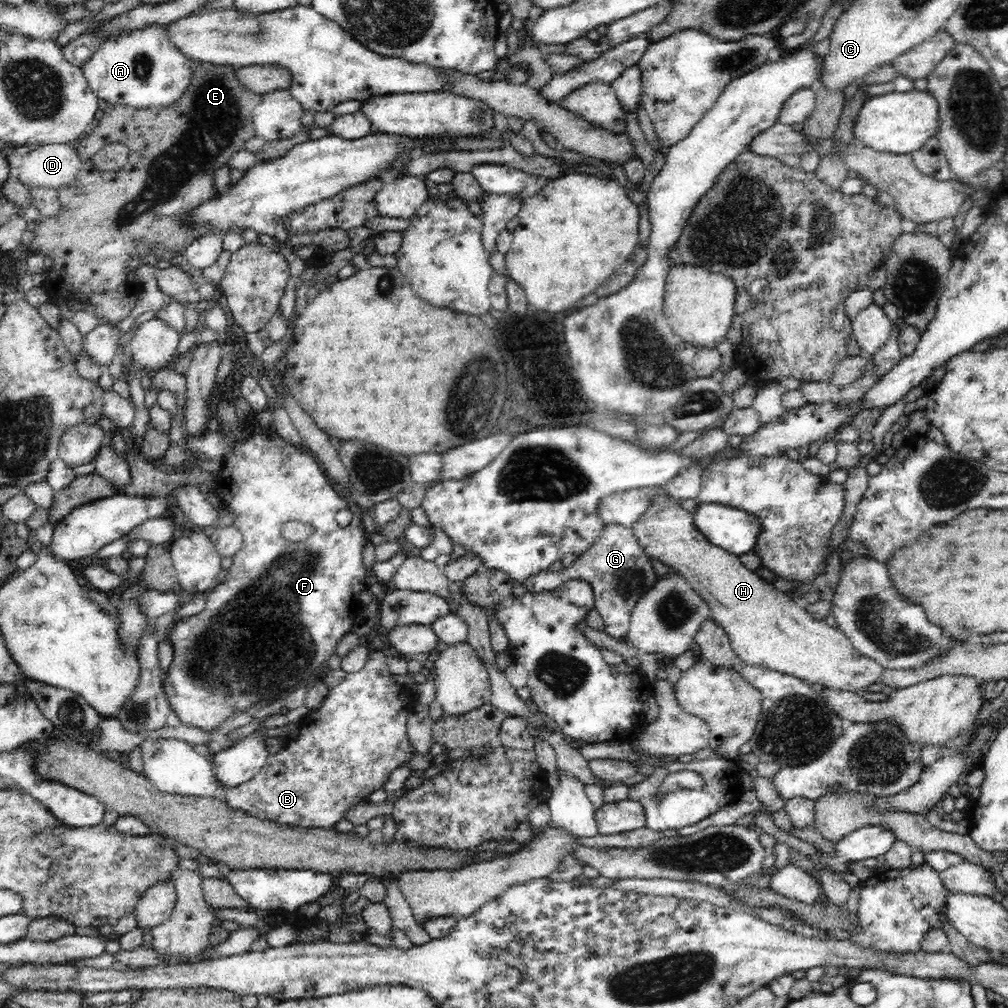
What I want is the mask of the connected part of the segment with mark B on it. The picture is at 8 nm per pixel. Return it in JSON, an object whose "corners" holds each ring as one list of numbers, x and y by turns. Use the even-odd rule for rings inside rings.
{"corners":[[374,652,360,672,346,673,346,678,329,690,322,706,311,710,300,722,302,726,298,740,293,739,284,750,269,754,266,765,252,780,228,790,225,794,228,806,278,824,332,829,344,818,342,814,348,808,368,802,372,793,381,790,392,770,416,754,407,735,408,716,415,708,408,704,410,696,402,696,402,686,394,682,386,658,388,656,384,652]]}

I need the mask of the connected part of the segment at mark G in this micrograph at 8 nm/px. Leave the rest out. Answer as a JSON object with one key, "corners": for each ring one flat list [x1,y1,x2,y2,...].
{"corners":[[610,524,602,528,594,544,577,556,572,566,562,567,558,571,546,568,538,574,528,576,522,584,530,592,541,593,560,588,567,580,588,580,595,596,595,608,605,625,605,632,623,642,627,636,635,604,653,587,656,579,650,556,644,552,642,545,634,536,634,529,620,524]]}

